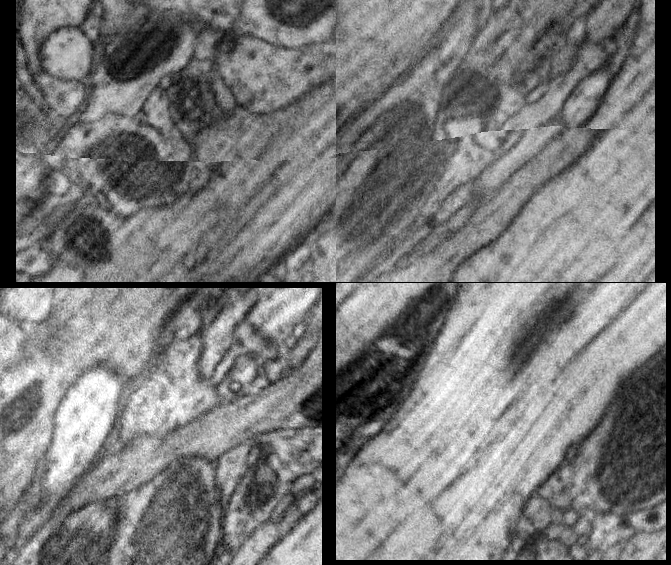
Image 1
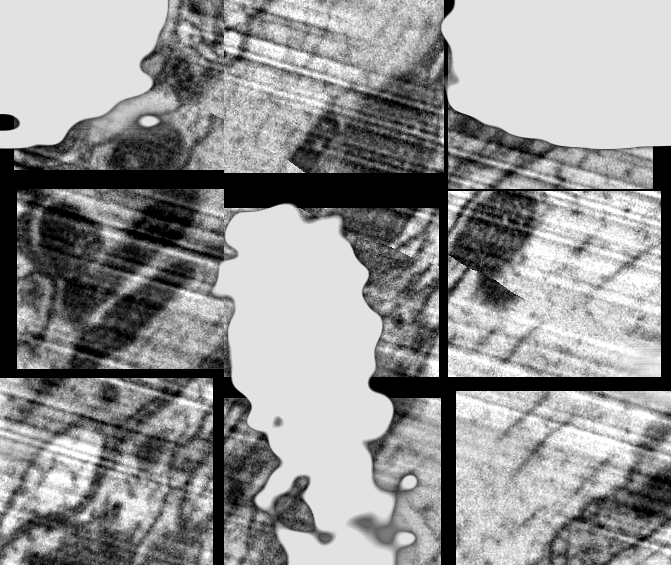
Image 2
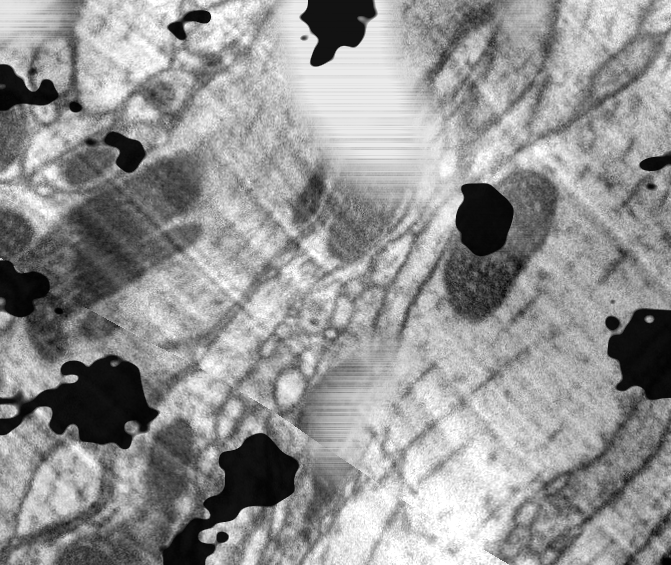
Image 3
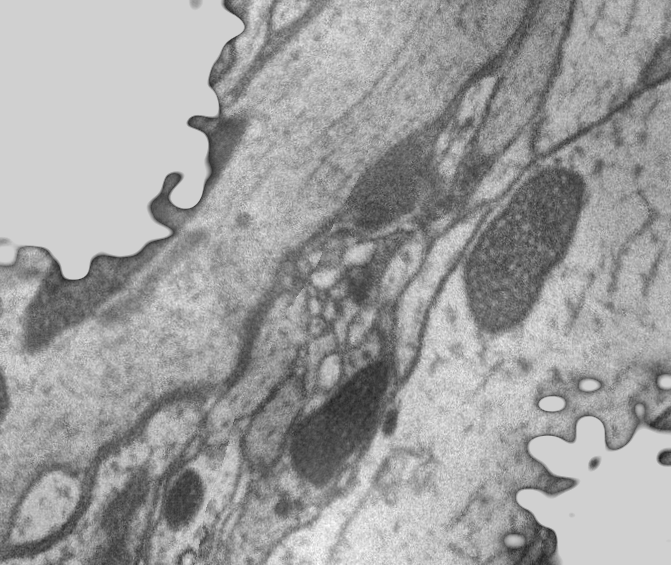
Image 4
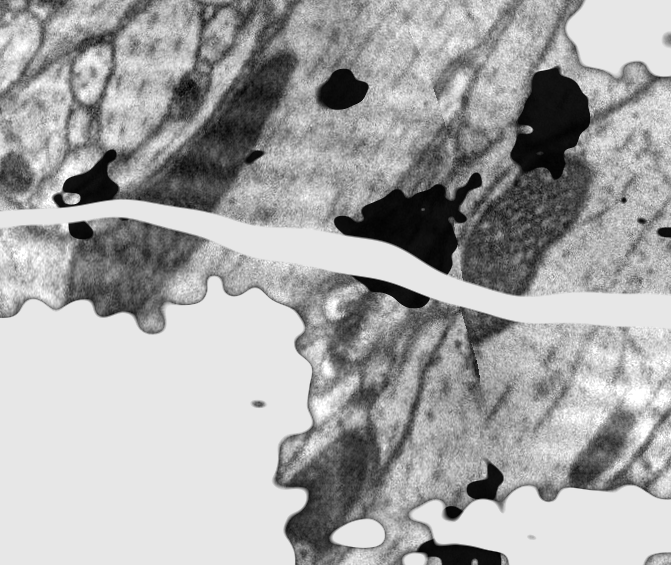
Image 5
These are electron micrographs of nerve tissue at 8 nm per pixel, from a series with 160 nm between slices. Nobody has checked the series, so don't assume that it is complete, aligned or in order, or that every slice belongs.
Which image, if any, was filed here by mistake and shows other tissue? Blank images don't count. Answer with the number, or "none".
none

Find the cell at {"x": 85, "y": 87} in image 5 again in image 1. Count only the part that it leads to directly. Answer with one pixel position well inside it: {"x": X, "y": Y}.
{"x": 67, "y": 55}

